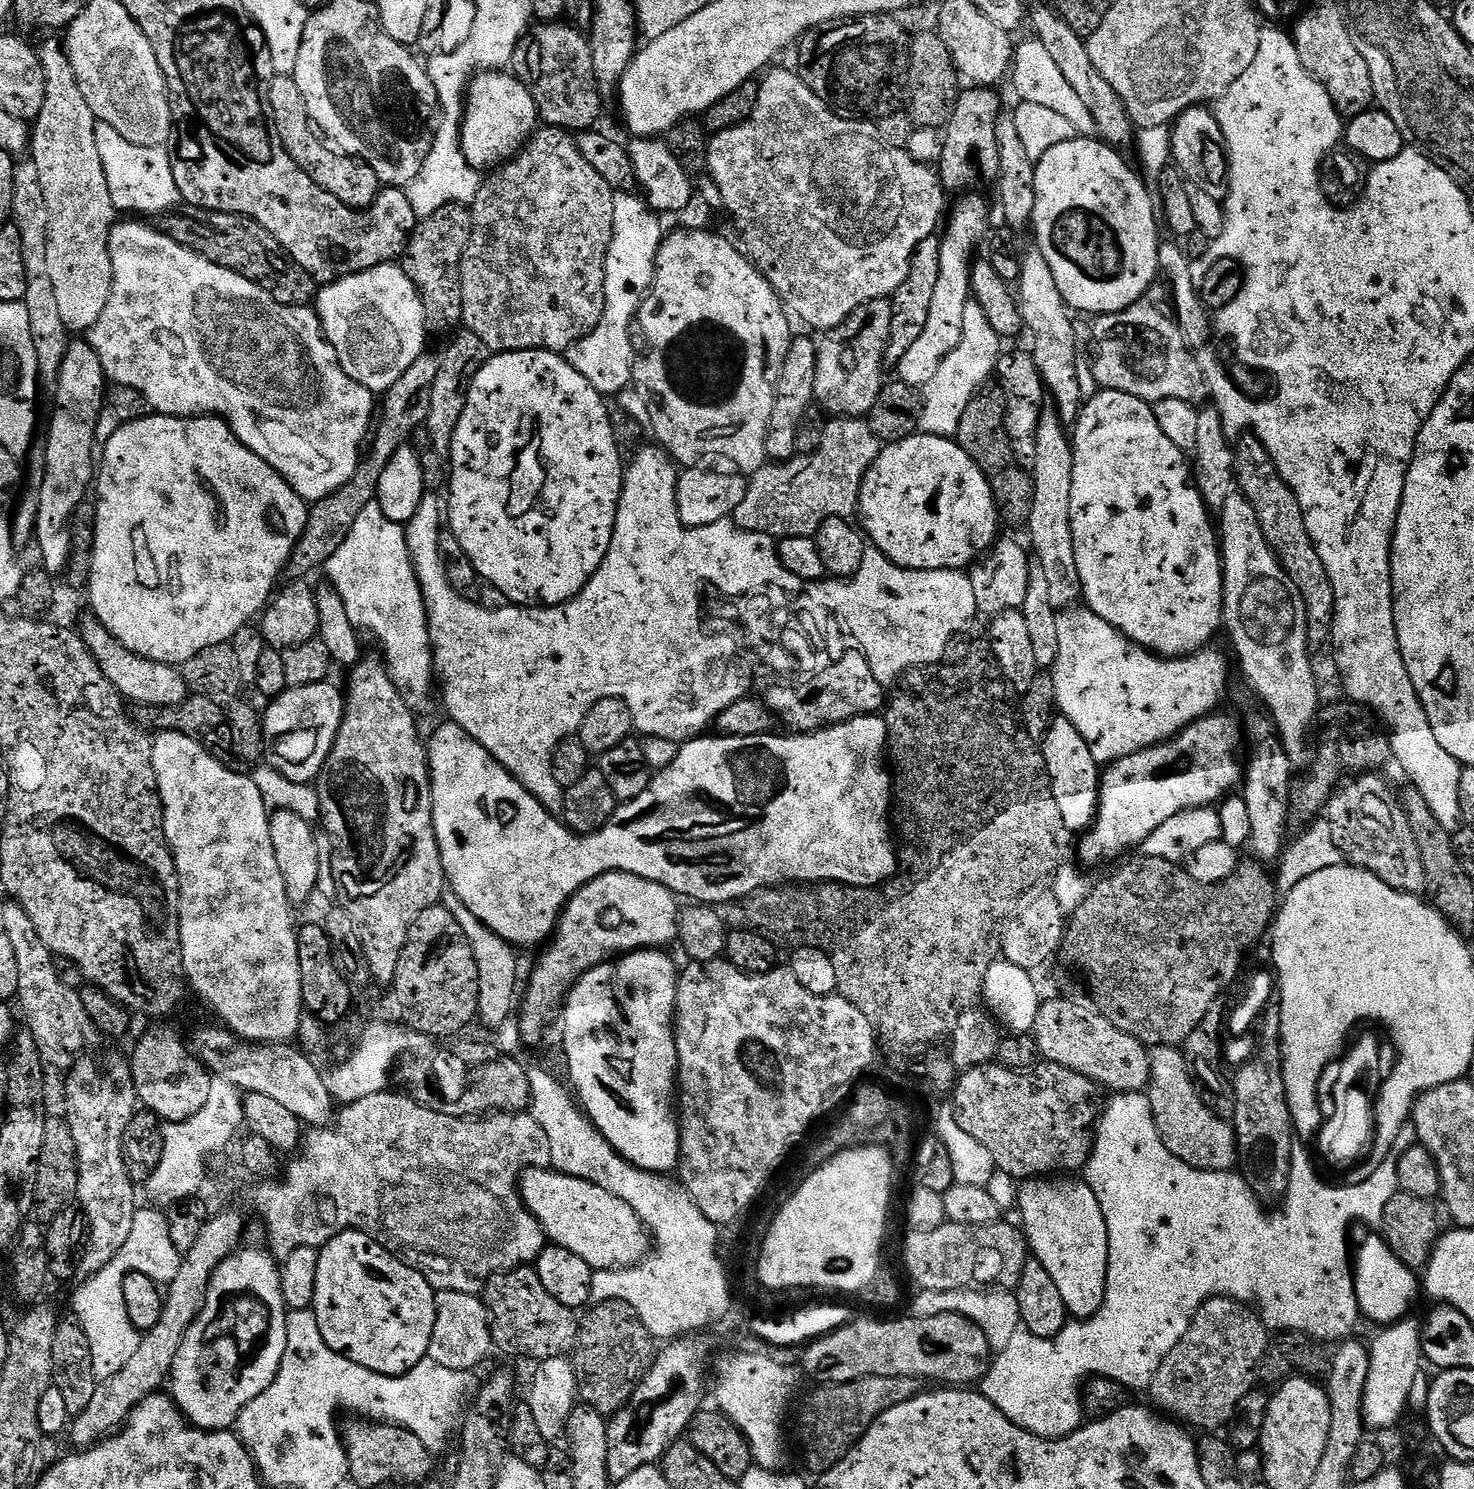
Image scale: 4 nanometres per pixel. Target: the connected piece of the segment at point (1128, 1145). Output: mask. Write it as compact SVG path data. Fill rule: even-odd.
M1120 1094L1115 1097L1112 1105L1103 1109L1098 1121L1098 1131L1094 1136L1092 1156L1088 1159L1088 1165L1082 1170L1083 1179L1094 1190L1098 1202L1102 1206L1102 1214L1106 1218L1108 1227L1108 1281L1106 1282L1106 1294L1102 1306L1089 1320L1081 1320L1071 1326L1065 1326L1054 1336L1035 1336L1034 1333L1021 1330L1010 1338L1010 1346L1006 1350L995 1353L992 1365L989 1366L987 1374L982 1381L982 1395L988 1399L997 1410L1006 1418L1010 1418L1020 1428L1026 1429L1030 1434L1040 1436L1043 1440L1063 1440L1065 1436L1075 1432L1081 1427L1085 1419L1082 1407L1082 1389L1089 1378L1103 1378L1114 1380L1122 1387L1129 1390L1135 1388L1147 1389L1151 1385L1154 1374L1162 1366L1162 1362L1178 1346L1178 1342L1190 1330L1192 1320L1202 1305L1214 1296L1231 1296L1233 1300L1241 1302L1253 1302L1257 1300L1260 1319L1264 1321L1265 1328L1273 1333L1303 1332L1305 1336L1312 1337L1317 1342L1324 1340L1336 1340L1335 1342L1347 1341L1356 1323L1362 1320L1362 1313L1356 1301L1356 1282L1353 1269L1350 1267L1350 1252L1346 1250L1346 1234L1348 1228L1355 1220L1365 1220L1372 1224L1383 1221L1384 1211L1390 1201L1397 1196L1400 1188L1400 1175L1396 1169L1397 1157L1388 1156L1376 1168L1376 1173L1369 1180L1361 1184L1352 1184L1349 1188L1331 1188L1323 1184L1316 1177L1312 1169L1313 1161L1307 1155L1293 1155L1292 1179L1286 1185L1288 1197L1284 1200L1284 1209L1281 1212L1272 1212L1267 1216L1262 1205L1256 1201L1253 1185L1243 1175L1236 1176L1235 1171L1211 1172L1206 1169L1192 1168L1186 1162L1179 1160L1167 1149L1156 1128L1155 1118L1152 1115L1151 1102L1144 1094Z

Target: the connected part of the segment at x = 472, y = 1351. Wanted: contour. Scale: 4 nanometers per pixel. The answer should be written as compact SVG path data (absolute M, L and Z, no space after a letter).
M441 1292L436 1297L436 1321L434 1334L428 1347L427 1359L433 1360L438 1366L446 1366L446 1370L471 1373L488 1355L494 1352L492 1326L488 1305L479 1295L466 1292Z

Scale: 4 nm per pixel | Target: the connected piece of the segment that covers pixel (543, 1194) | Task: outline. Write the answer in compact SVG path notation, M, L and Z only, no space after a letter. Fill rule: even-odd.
M530 1168L520 1178L518 1185L524 1204L536 1221L544 1228L545 1237L553 1245L586 1258L594 1270L631 1268L650 1252L650 1233L639 1214L622 1198L602 1190L577 1176L565 1176L548 1168Z

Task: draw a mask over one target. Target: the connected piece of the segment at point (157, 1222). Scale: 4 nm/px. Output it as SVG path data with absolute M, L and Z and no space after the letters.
M152 1206L141 1207L136 1213L133 1229L126 1244L117 1256L102 1270L79 1285L81 1287L72 1296L72 1308L76 1311L75 1319L89 1339L93 1356L93 1374L96 1378L107 1378L122 1370L134 1354L138 1354L138 1346L142 1332L131 1324L127 1316L124 1302L126 1285L124 1279L131 1272L137 1277L148 1275L153 1278L171 1278L180 1270L182 1254L171 1241L170 1226L167 1215Z

